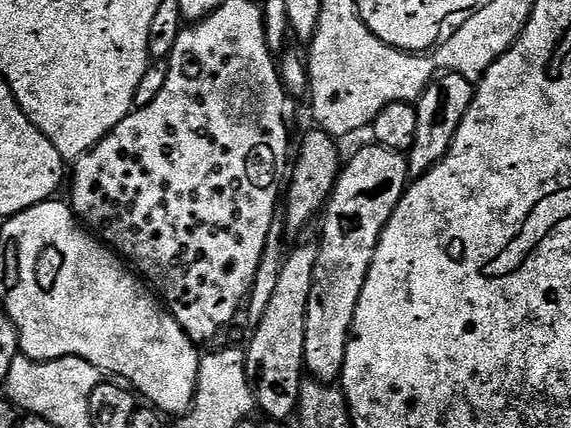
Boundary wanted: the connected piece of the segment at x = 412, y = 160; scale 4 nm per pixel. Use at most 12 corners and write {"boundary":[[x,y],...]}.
{"boundary":[[444,71],[415,102],[409,174],[435,169],[472,108],[473,82]]}

